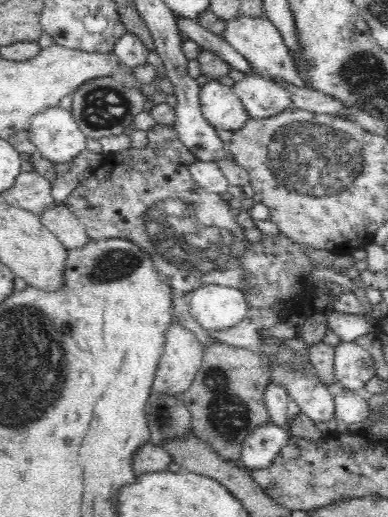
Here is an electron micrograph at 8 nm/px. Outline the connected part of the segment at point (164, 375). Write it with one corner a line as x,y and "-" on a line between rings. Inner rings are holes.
172,324
166,330
164,354
158,362
154,390
182,396
188,390
202,366
204,344
182,324

